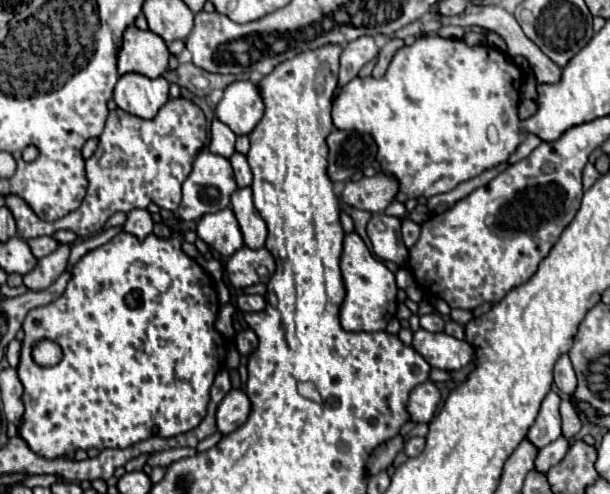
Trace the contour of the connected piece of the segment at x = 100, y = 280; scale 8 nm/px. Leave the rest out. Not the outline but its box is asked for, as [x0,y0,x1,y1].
[17,232,227,460]

